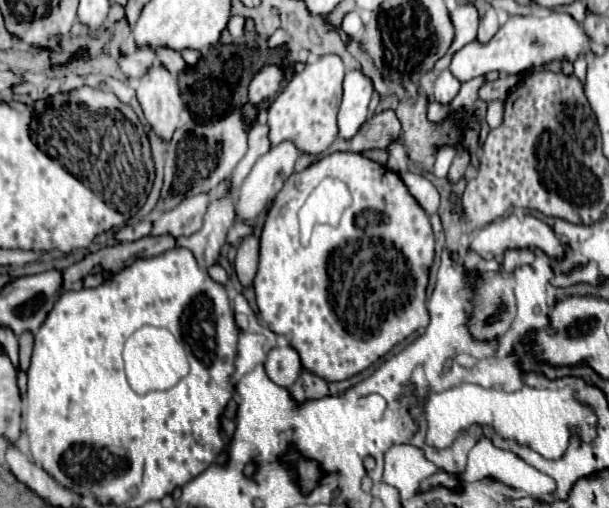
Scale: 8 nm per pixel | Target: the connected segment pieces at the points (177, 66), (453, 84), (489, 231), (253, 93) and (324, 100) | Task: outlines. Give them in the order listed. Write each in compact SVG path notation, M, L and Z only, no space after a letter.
M160 47L160 49L156 49L156 55L158 55L158 61L160 61L160 63L164 63L164 67L166 67L170 73L174 73L174 75L178 75L180 71L184 71L184 69L186 69L184 59L182 59L182 57L180 57L180 53L178 53L178 51L174 51L174 49Z
M442 71L434 81L434 99L440 103L450 103L456 97L458 89L460 81L450 71Z
M510 215L510 217L504 217L500 221L492 221L488 225L484 225L480 231L474 233L474 237L470 239L470 251L478 253L482 259L494 259L498 255L502 255L506 249L542 249L544 253L548 253L550 257L562 257L562 241L556 237L556 233L542 221L538 221L536 217L532 215L524 215L524 217L518 217L518 215Z
M280 67L260 69L260 73L250 83L250 101L260 103L260 101L272 97L280 89L282 79L284 79L284 73Z
M332 53L308 63L306 69L298 73L270 105L268 125L270 125L272 145L278 145L284 139L292 139L300 151L306 151L306 153L326 151L332 145L332 141L338 137L336 113L342 101L344 73L346 73L346 67L342 59Z

